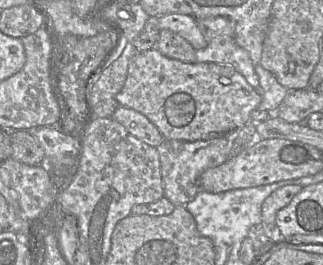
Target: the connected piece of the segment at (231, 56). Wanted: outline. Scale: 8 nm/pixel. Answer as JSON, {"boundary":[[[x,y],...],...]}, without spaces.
{"boundary":[[[225,17],[198,19],[197,22],[208,45],[204,49],[196,50],[196,62],[234,67],[261,95],[259,79],[250,56],[235,41],[234,23]]]}

